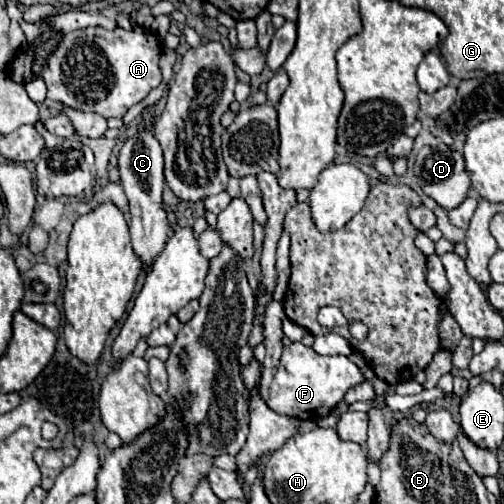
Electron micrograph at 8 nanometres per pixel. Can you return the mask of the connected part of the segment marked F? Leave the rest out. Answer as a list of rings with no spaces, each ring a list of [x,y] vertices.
[[[293,341],[291,345],[283,347],[281,363],[273,377],[267,405],[281,415],[317,421],[329,415],[335,409],[335,405],[343,401],[345,393],[363,381],[365,377],[359,371],[359,367],[351,363],[345,355],[323,357],[323,355],[317,355],[311,347],[305,347],[303,343]]]

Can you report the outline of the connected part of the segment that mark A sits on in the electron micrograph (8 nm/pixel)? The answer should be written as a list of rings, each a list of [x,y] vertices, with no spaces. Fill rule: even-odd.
[[[87,27],[65,33],[57,51],[49,55],[41,77],[47,85],[47,97],[69,105],[79,111],[93,111],[109,117],[123,117],[129,107],[139,103],[163,77],[159,69],[159,55],[163,53],[161,41],[151,31],[135,31],[115,27],[107,31],[103,27]]]

